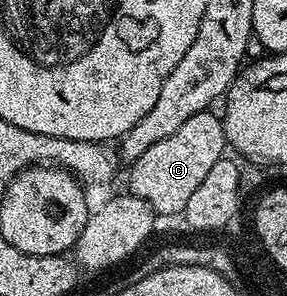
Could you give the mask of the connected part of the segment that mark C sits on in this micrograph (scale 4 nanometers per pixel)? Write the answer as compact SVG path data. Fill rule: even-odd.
M206 115L193 118L193 121L186 123L186 126L177 132L172 132L172 136L152 144L152 148L148 148L144 156L129 163L129 193L135 194L137 198L149 204L155 215L181 215L192 192L196 191L204 176L212 169L220 149L222 149L222 135L218 123Z

